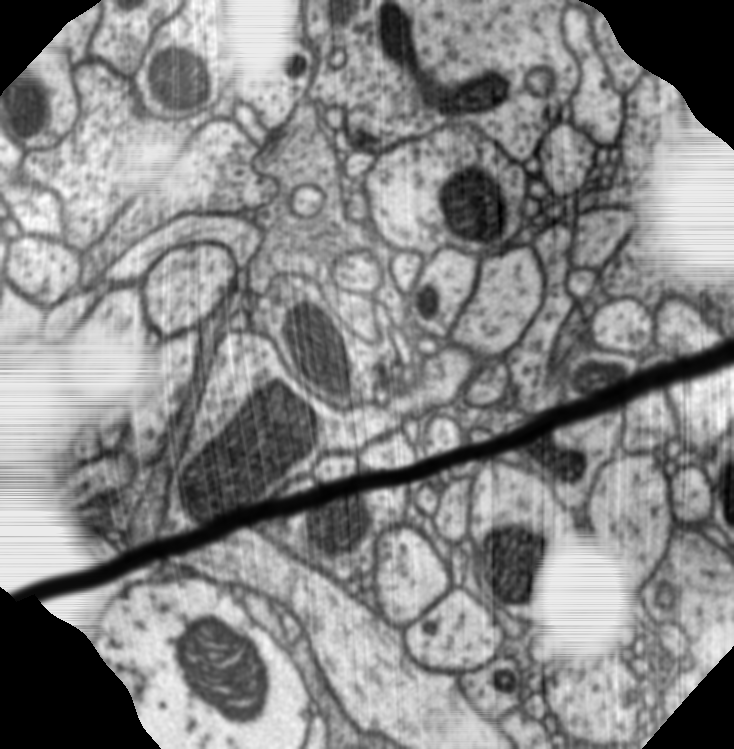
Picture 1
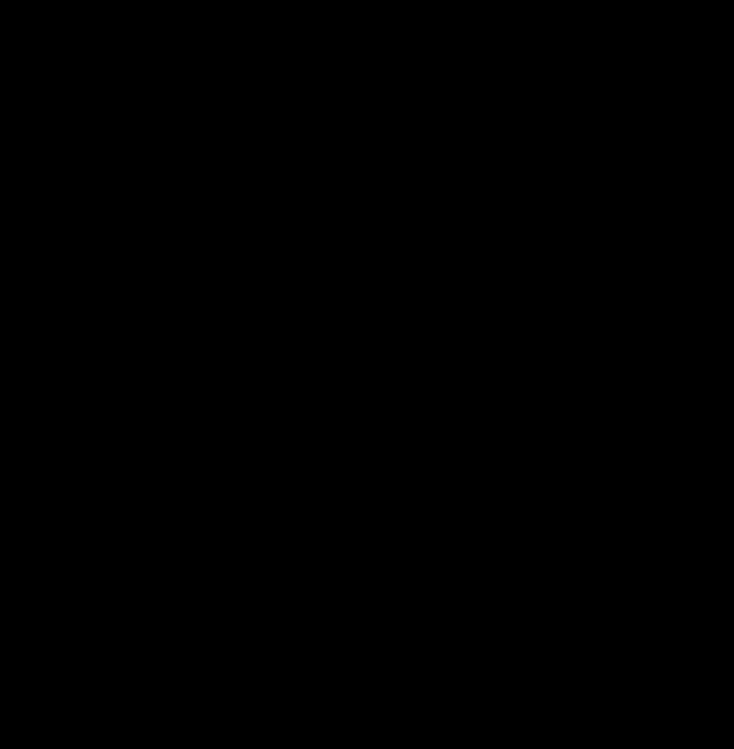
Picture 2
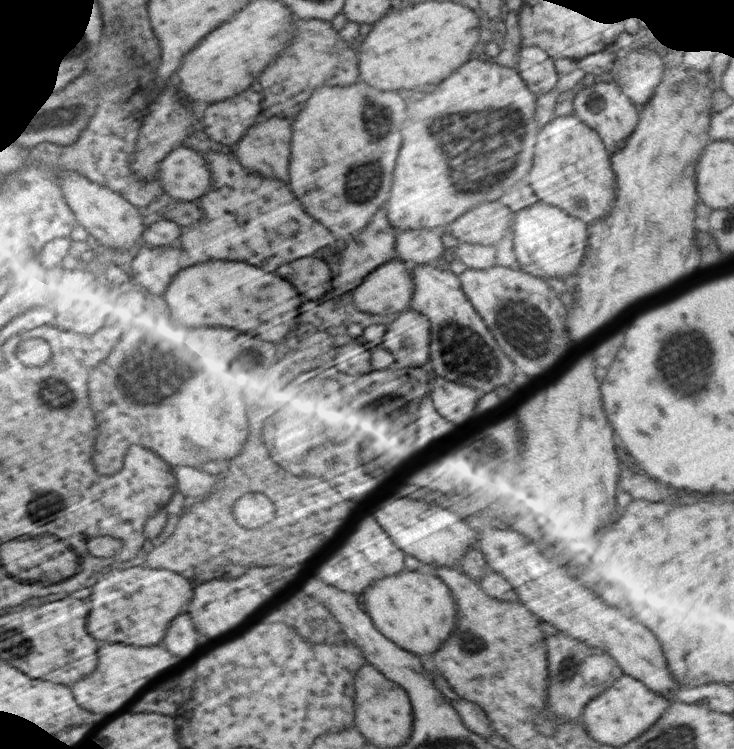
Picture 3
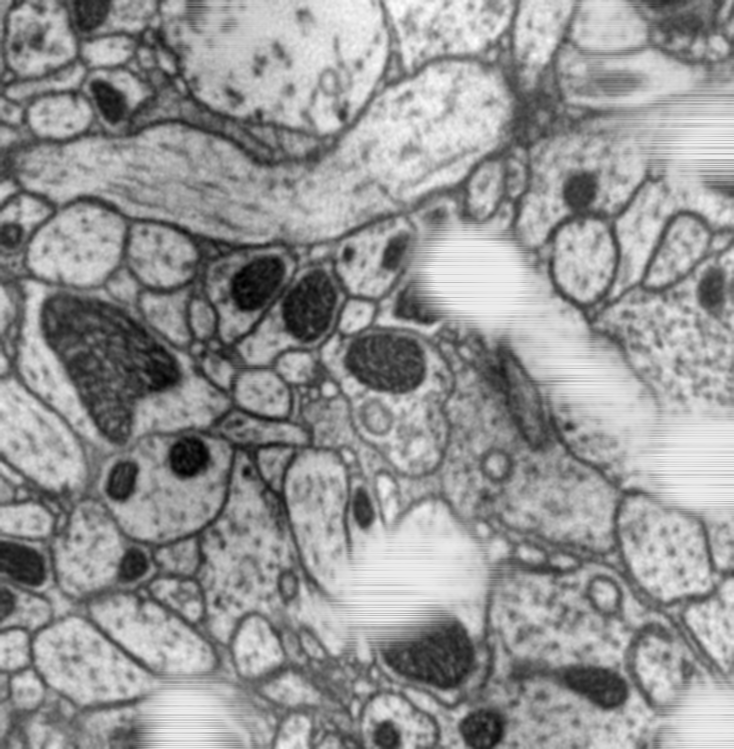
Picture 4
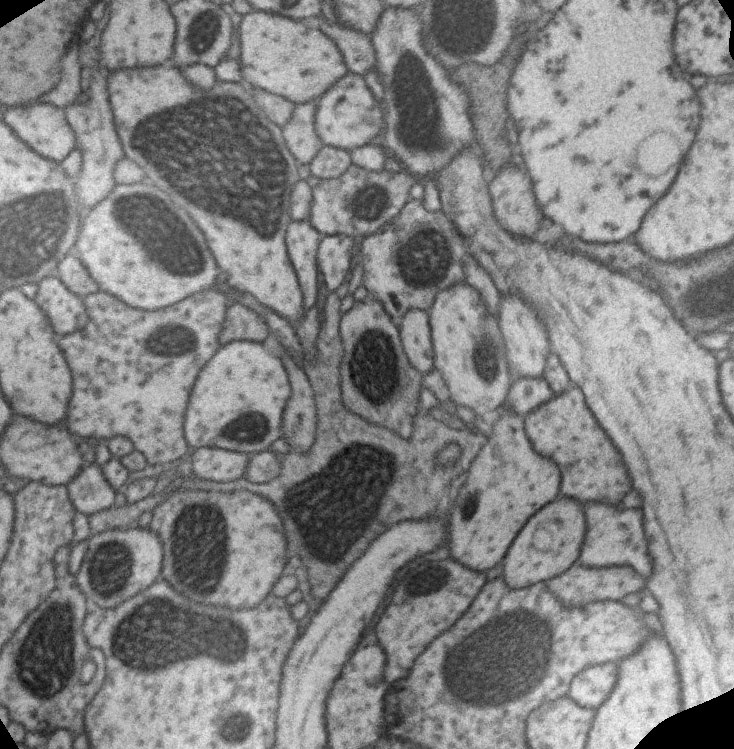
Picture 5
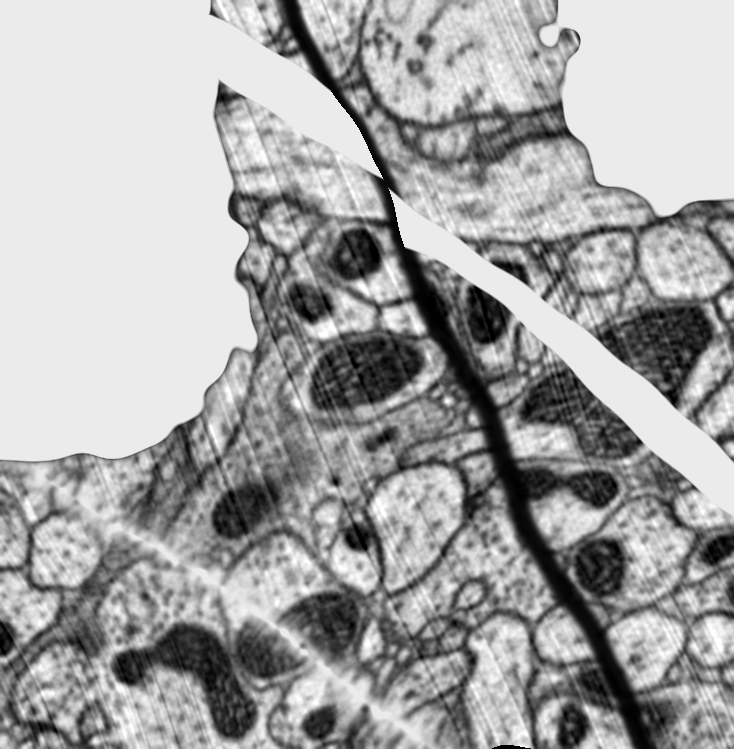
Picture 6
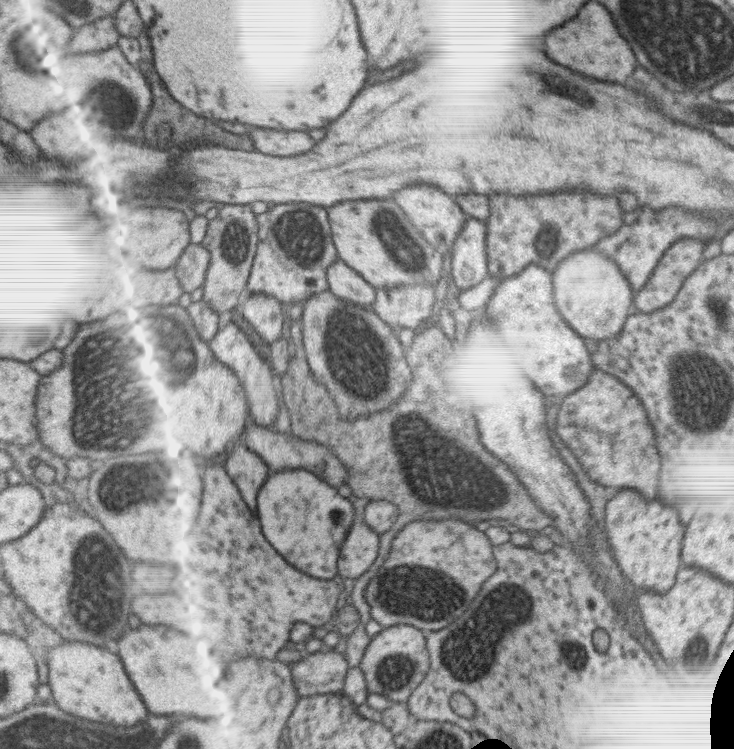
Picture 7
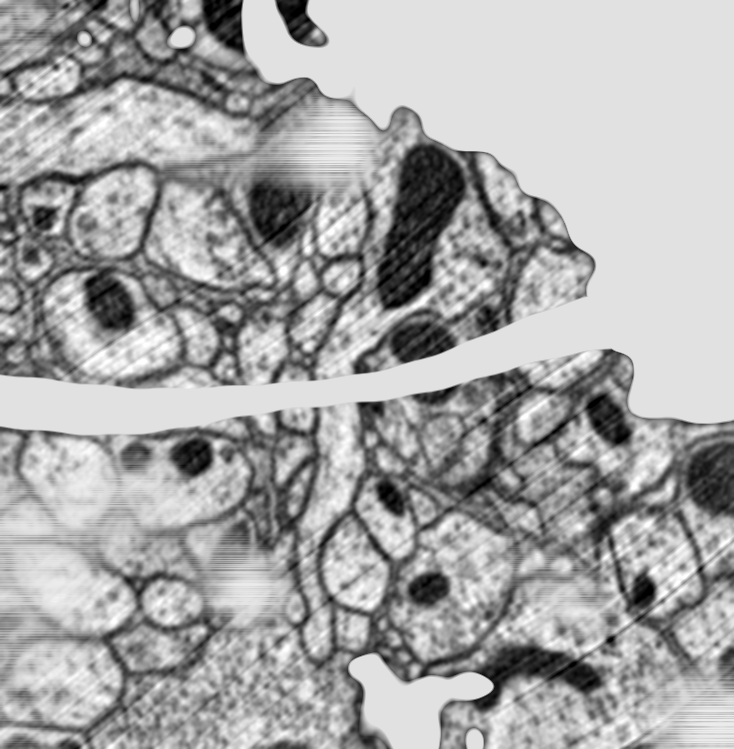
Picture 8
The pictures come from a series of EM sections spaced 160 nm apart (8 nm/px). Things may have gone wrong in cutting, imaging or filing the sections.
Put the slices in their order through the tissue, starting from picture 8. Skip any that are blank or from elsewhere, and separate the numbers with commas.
8, 1, 3, 4, 6, 7, 5

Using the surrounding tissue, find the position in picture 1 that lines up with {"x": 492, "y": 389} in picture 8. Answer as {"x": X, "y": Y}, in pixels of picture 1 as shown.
{"x": 264, "y": 277}

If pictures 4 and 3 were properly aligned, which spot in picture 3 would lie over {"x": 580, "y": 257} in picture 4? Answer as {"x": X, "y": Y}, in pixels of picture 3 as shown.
{"x": 402, "y": 603}

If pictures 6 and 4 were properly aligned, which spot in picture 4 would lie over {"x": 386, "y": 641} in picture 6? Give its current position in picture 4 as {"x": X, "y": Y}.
{"x": 352, "y": 656}

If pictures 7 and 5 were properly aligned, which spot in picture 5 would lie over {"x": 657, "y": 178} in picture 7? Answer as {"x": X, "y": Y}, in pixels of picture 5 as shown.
{"x": 684, "y": 513}

